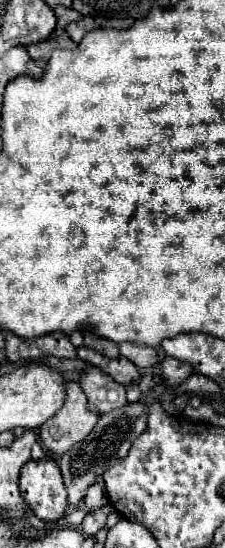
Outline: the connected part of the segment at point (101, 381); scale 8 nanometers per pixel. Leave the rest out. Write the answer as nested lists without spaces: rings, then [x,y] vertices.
[[[88,367],[80,373],[80,387],[88,397],[88,409],[96,415],[104,415],[128,403],[126,387],[116,383],[98,367]]]

